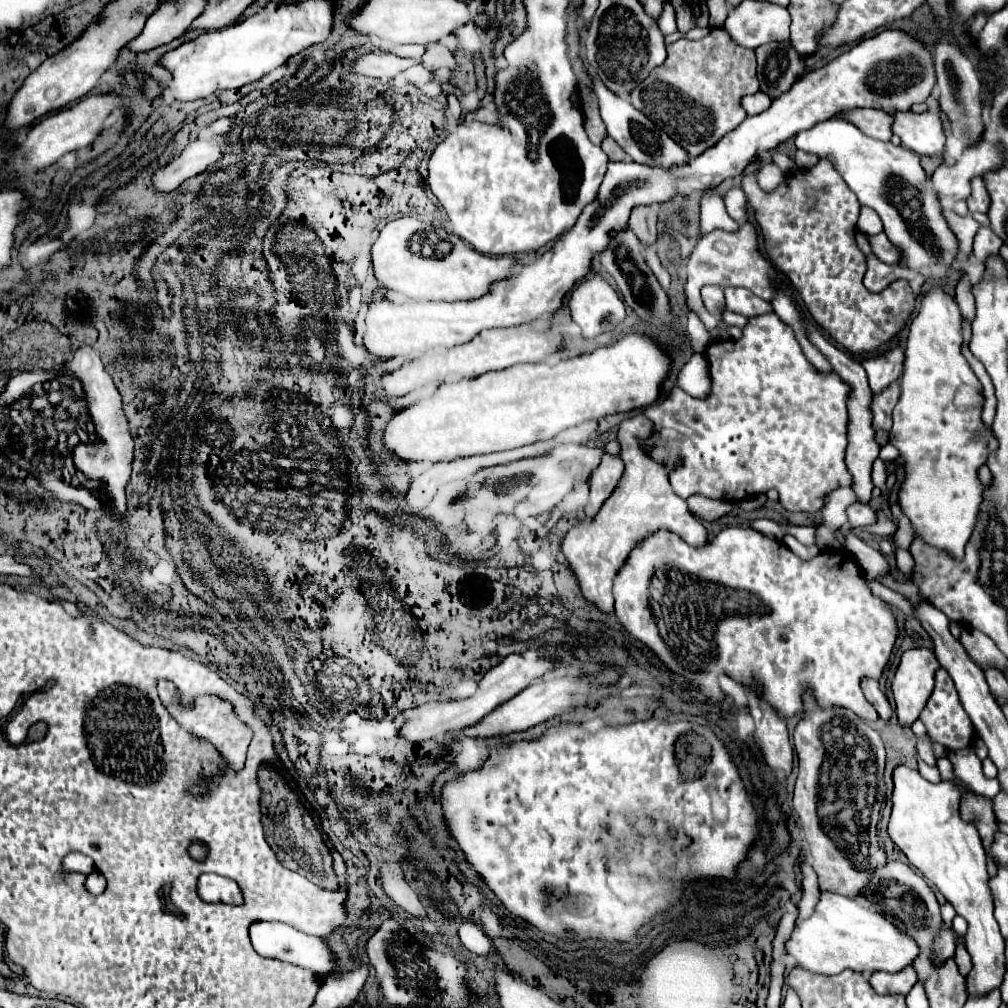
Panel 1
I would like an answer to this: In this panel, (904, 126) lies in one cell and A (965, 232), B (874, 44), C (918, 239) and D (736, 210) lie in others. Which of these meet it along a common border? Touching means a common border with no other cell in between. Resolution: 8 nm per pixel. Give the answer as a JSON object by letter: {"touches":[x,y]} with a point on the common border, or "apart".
{"A":"apart","B":{"touches":[901,111]},"C":{"touches":[909,149]},"D":"apart"}

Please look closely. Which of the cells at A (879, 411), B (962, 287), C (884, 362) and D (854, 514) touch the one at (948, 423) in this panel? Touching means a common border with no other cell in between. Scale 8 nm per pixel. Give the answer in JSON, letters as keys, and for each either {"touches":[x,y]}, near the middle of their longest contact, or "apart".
{"A":{"touches":[895,405]},"B":{"touches":[958,306]},"C":{"touches":[903,360]},"D":"apart"}

